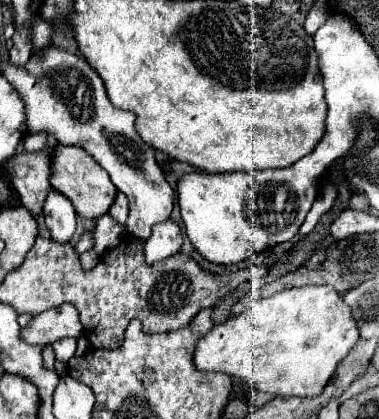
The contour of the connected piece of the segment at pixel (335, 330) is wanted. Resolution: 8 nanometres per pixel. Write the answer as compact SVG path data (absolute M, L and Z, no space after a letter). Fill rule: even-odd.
M299 286L283 290L269 298L251 304L239 316L231 316L223 324L215 326L195 344L193 362L201 372L223 372L227 376L243 378L259 392L271 392L275 396L319 396L325 384L331 380L339 362L357 344L359 330L351 316L349 306L329 286Z

